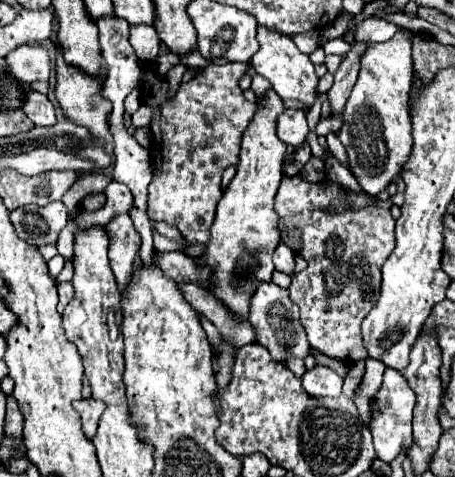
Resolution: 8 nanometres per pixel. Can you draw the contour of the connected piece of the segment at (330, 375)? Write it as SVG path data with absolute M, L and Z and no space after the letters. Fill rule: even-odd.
M314 366L302 376L304 390L310 396L340 396L344 380L330 368Z

